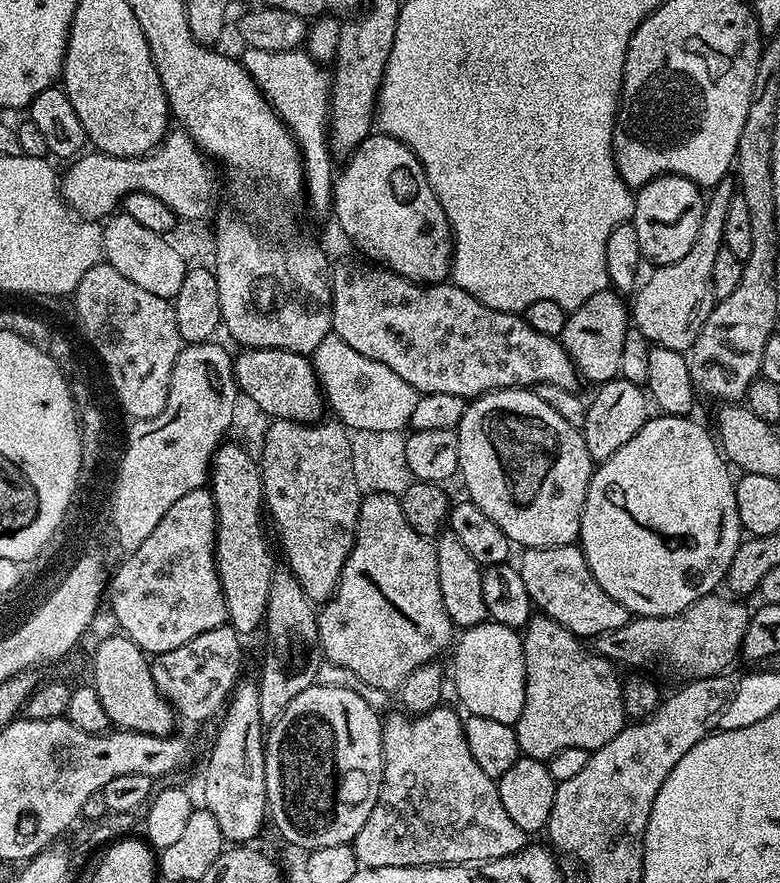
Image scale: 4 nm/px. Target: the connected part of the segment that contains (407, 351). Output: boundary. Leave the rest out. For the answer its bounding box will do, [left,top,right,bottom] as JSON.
[330,258,578,398]

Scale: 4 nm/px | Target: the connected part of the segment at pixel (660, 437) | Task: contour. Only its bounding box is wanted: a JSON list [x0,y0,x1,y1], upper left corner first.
[578,414,742,616]

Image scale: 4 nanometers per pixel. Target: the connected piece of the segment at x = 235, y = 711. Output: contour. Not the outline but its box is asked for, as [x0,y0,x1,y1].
[203,679,268,842]

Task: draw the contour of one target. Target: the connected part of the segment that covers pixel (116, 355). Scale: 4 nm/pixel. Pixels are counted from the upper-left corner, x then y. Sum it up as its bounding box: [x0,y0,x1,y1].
[75,262,182,421]

